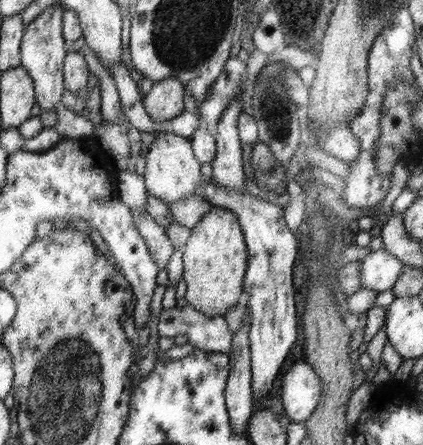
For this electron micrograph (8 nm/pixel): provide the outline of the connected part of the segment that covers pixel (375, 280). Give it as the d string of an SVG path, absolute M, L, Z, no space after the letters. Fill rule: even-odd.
M371 250L366 258L360 259L361 287L379 293L393 289L398 281L404 264L386 250Z

